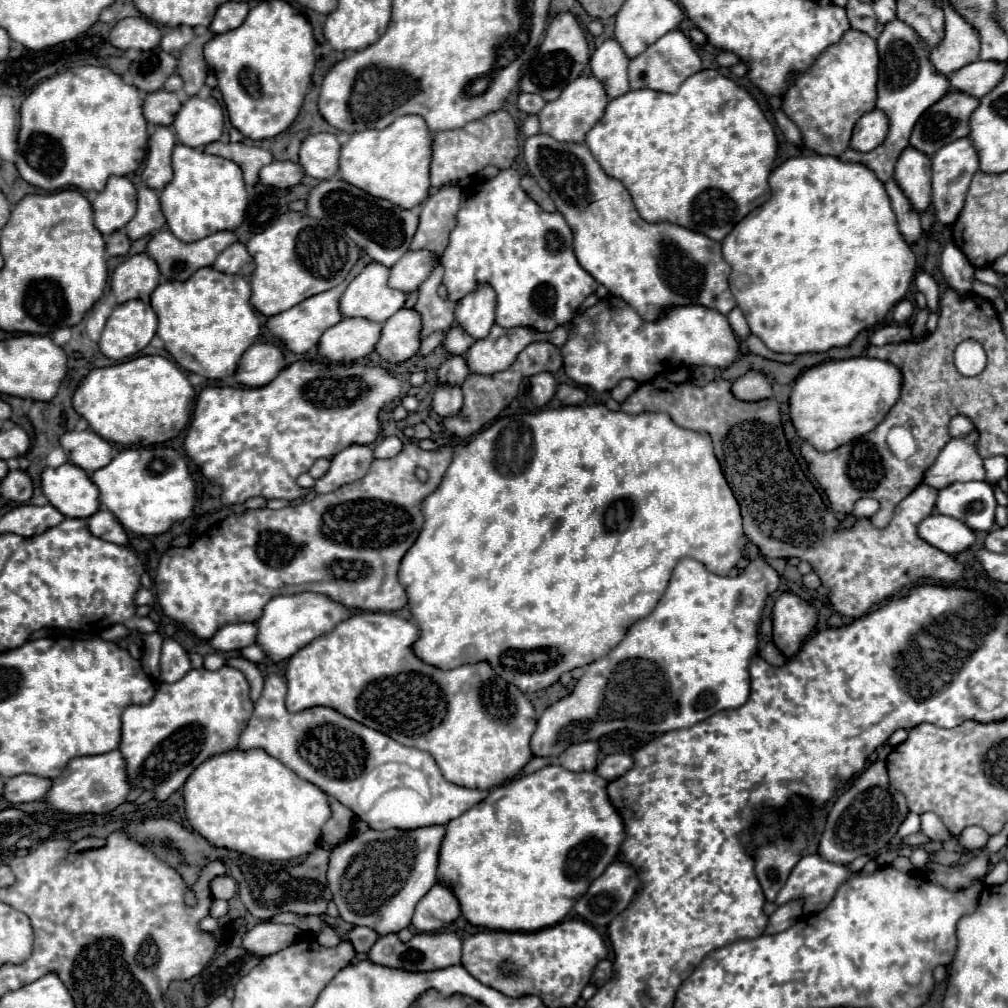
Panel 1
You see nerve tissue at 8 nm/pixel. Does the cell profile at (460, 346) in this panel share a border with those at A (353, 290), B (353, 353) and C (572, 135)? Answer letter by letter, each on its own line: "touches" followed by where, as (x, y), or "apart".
A: apart
B: apart
C: apart

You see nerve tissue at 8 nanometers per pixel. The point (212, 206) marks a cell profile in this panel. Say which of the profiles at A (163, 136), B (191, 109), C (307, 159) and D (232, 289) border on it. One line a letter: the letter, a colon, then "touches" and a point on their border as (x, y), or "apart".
A: touches (171, 167)
B: touches (189, 146)
C: apart
D: apart

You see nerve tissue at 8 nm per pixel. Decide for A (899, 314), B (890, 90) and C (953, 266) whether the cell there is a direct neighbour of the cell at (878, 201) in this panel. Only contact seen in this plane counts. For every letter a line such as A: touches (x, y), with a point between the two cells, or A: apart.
A: touches (895, 304)
B: touches (863, 165)
C: apart

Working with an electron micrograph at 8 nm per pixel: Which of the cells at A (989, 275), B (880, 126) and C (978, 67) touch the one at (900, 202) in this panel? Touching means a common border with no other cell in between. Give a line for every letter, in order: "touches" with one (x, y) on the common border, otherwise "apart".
A: apart
B: apart
C: apart

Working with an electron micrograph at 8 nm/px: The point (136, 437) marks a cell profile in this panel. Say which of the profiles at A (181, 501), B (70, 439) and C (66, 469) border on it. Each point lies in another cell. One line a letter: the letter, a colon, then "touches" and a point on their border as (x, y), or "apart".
A: touches (144, 447)
B: touches (101, 436)
C: apart

